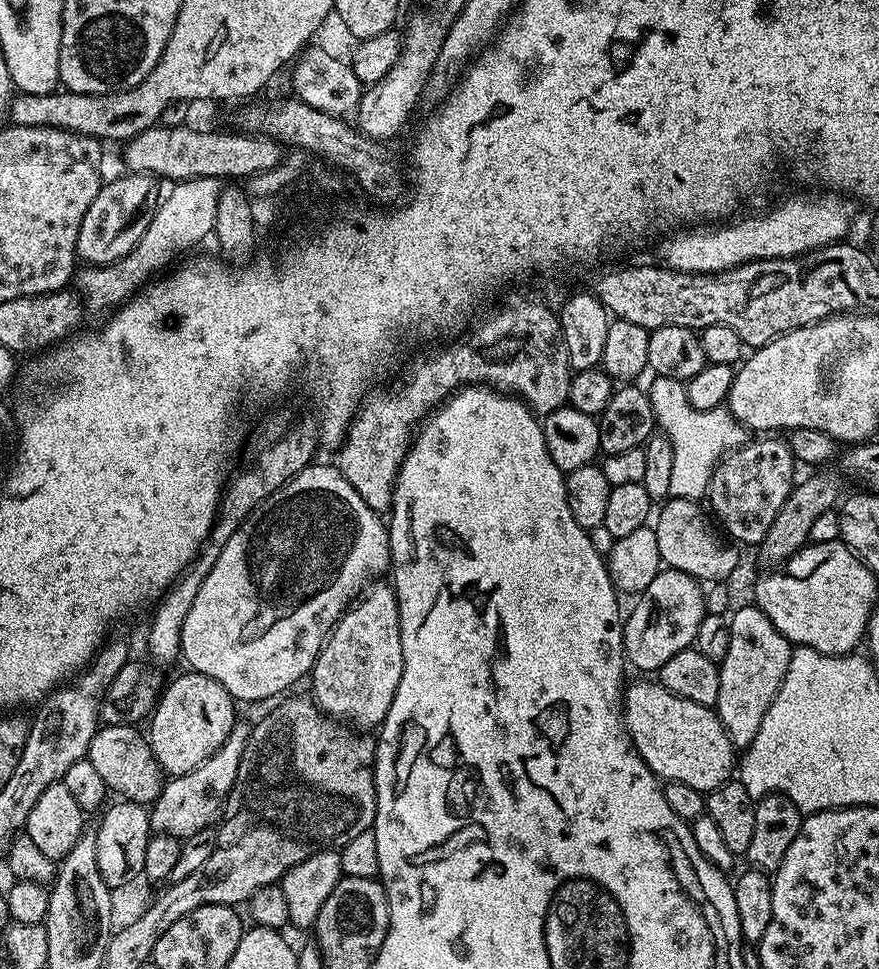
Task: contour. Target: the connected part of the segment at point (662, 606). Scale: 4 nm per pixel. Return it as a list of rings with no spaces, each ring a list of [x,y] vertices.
[[[665,567],[650,586],[638,596],[632,613],[627,613],[624,626],[624,655],[627,663],[641,668],[641,673],[656,674],[674,654],[693,647],[698,626],[706,615],[701,581],[688,573]]]

